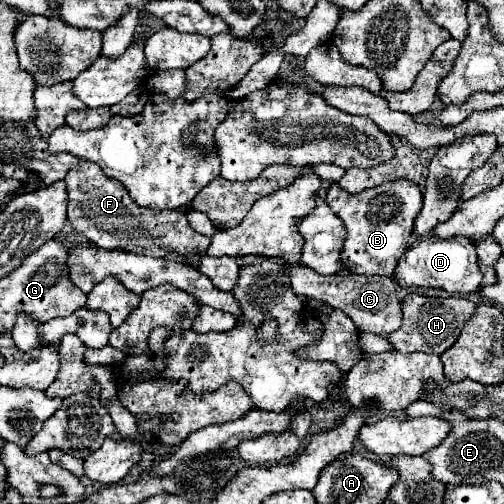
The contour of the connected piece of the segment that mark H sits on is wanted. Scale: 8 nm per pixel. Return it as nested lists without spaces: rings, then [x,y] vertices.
[[[408,293],[402,303],[402,327],[386,333],[388,343],[396,351],[410,353],[410,351],[422,351],[422,353],[444,353],[444,349],[452,347],[456,337],[460,335],[460,329],[464,327],[464,321],[474,313],[474,303],[464,297],[426,297],[418,293]]]

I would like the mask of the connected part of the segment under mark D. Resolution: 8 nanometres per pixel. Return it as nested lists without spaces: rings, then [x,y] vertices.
[[[428,237],[416,241],[408,253],[404,253],[396,265],[396,281],[402,287],[440,287],[448,293],[473,293],[480,288],[482,273],[478,269],[476,243],[464,237],[438,239]]]

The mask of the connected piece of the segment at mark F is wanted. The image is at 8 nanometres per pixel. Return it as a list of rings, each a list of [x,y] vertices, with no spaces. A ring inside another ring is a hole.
[[[78,159],[65,177],[68,192],[68,221],[72,227],[84,235],[90,243],[102,249],[124,249],[136,255],[164,257],[166,253],[204,253],[210,237],[196,233],[186,219],[184,211],[156,211],[150,207],[140,207],[130,197],[128,189],[120,181],[106,177],[100,165]],[[154,237],[164,237],[154,241]]]

